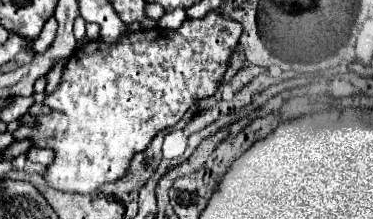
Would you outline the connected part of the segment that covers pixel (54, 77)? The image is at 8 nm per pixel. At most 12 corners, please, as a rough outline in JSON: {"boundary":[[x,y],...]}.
{"boundary":[[64,61],[50,69],[46,93],[58,87],[60,75],[64,69]]}

